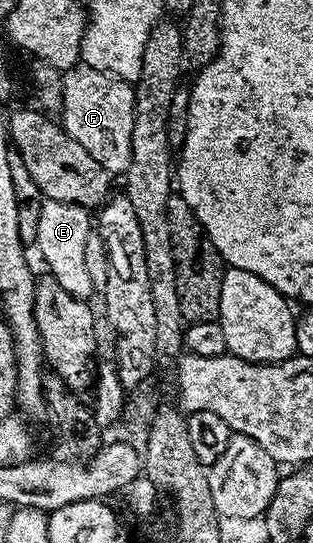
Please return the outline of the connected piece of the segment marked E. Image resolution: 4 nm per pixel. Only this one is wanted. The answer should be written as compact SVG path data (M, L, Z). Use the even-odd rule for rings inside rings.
M45 199L40 205L38 234L35 247L40 248L40 256L48 263L47 271L69 294L81 298L91 297L94 289L90 273L86 271L86 238L94 231L94 220L89 209L78 204L63 204L61 201Z

